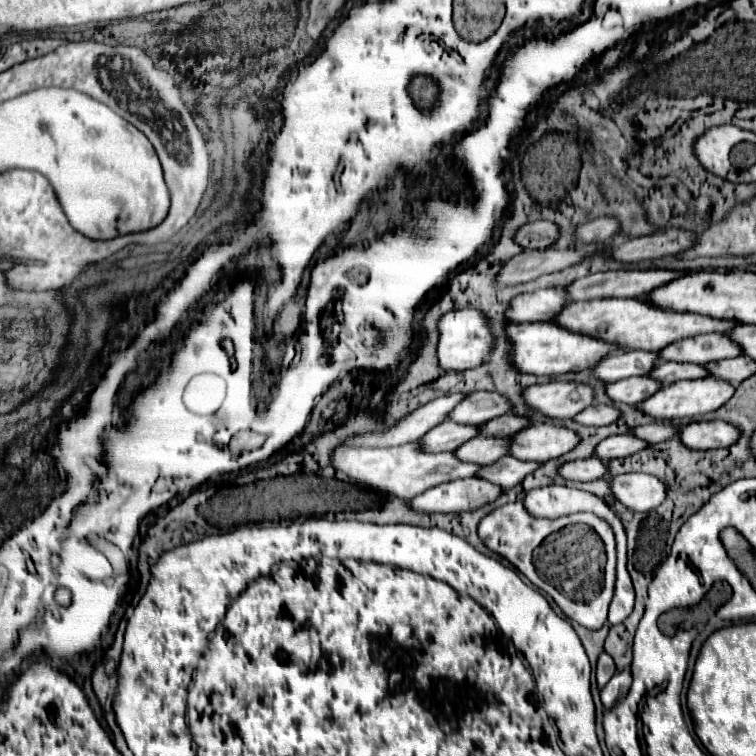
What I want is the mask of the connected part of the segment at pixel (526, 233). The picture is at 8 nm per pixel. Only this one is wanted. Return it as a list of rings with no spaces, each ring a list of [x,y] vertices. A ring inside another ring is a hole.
[[[534,221],[516,233],[516,241],[524,249],[546,249],[558,241],[560,227],[552,221]]]

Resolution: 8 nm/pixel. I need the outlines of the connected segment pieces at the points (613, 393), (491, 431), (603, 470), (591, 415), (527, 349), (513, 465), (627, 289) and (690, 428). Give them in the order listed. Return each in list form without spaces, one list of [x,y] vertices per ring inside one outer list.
[[[630,377],[630,379],[620,379],[616,383],[608,383],[606,391],[614,401],[620,401],[626,405],[638,405],[650,399],[660,389],[662,389],[662,383],[654,377]]]
[[[502,415],[498,419],[492,419],[490,423],[484,423],[480,429],[482,429],[482,435],[494,435],[494,437],[504,437],[504,435],[516,435],[520,433],[522,429],[530,427],[532,421],[528,417],[522,417],[522,415]]]
[[[598,457],[570,461],[560,467],[560,475],[566,479],[572,479],[572,481],[594,481],[594,479],[606,477],[606,473],[608,473],[608,465],[606,465],[606,461],[602,461]]]
[[[594,405],[594,407],[588,407],[586,411],[578,413],[574,417],[574,421],[582,423],[582,425],[610,425],[610,423],[616,423],[618,419],[622,417],[622,413],[610,405]]]
[[[544,321],[544,323],[514,323],[508,327],[508,335],[512,339],[512,363],[522,373],[532,375],[564,375],[564,373],[578,373],[584,369],[592,369],[598,361],[602,361],[606,355],[618,351],[614,343],[606,343],[598,337],[586,335],[586,333],[574,333],[566,327],[560,327],[556,323]]]
[[[506,457],[506,459],[500,459],[498,463],[486,465],[478,473],[478,477],[490,479],[492,483],[498,483],[498,485],[502,485],[506,489],[512,489],[518,483],[522,483],[526,475],[534,473],[540,467],[542,467],[540,461],[520,461],[516,457]]]
[[[620,269],[586,275],[568,285],[574,301],[586,301],[596,297],[644,297],[646,293],[668,285],[670,281],[686,273],[668,269]]]
[[[694,421],[682,427],[680,441],[690,449],[730,447],[740,439],[740,429],[726,421]]]

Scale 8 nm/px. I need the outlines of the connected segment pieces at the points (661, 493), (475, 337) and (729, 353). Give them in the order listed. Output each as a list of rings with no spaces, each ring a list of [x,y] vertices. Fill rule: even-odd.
[[[626,473],[612,477],[612,491],[624,507],[632,511],[652,511],[666,501],[666,483],[646,473]]]
[[[458,309],[450,311],[440,319],[440,345],[438,345],[438,359],[442,369],[466,371],[482,365],[490,351],[496,345],[496,337],[490,327],[490,319],[478,309]]]
[[[724,333],[696,335],[674,341],[660,351],[664,361],[688,361],[688,363],[712,363],[742,355],[742,347]]]

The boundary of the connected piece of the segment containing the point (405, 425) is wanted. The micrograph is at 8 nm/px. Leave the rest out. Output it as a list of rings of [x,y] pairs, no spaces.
[[[450,393],[446,397],[434,399],[422,407],[418,407],[414,413],[398,421],[394,427],[382,431],[382,433],[366,433],[356,435],[346,441],[346,445],[352,447],[384,447],[384,445],[406,445],[416,443],[420,437],[424,437],[430,429],[442,425],[448,421],[448,415],[456,409],[458,403],[462,403],[466,393]]]

